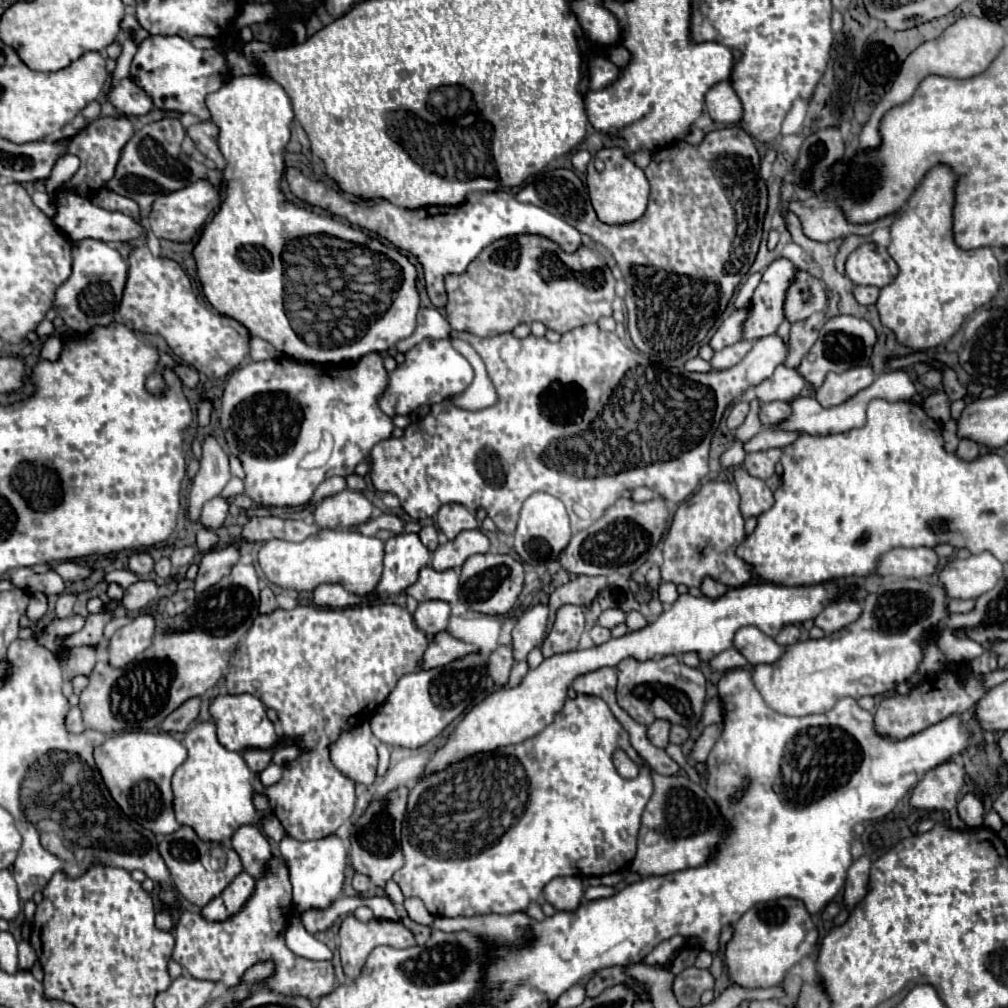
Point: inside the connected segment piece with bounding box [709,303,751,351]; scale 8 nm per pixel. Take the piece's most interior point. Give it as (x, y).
(731, 331)

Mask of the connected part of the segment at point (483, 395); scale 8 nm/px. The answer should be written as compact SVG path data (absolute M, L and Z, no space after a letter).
M467 345L467 359L469 359L469 363L473 363L473 367L477 367L475 379L467 387L467 391L463 391L463 395L451 397L451 403L461 407L461 409L469 409L469 411L479 411L479 409L495 405L497 403L497 391L487 377L485 363L481 361L481 357L477 355L477 351L471 345Z

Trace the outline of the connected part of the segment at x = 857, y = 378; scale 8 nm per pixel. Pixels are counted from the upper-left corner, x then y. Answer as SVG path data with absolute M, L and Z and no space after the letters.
M871 365L851 367L851 371L843 371L843 373L829 373L825 377L825 383L817 389L815 399L823 407L833 407L847 401L857 391L869 387L873 381L875 381L875 373Z

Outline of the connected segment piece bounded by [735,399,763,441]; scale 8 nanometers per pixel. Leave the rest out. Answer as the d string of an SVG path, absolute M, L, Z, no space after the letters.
M753 399L749 405L751 405L751 409L749 409L749 415L747 415L745 423L735 431L735 437L739 441L749 441L751 437L755 437L763 429L763 425L759 423L759 407L761 407L761 403L757 399Z

